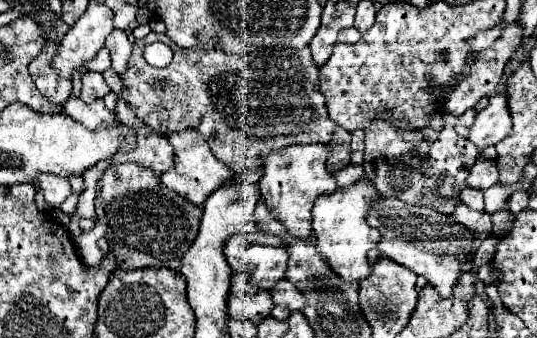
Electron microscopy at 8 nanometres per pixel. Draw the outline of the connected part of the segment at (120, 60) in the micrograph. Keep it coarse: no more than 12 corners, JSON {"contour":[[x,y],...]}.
{"contour":[[123,30],[107,36],[111,68],[121,76],[131,56],[131,42]]}

